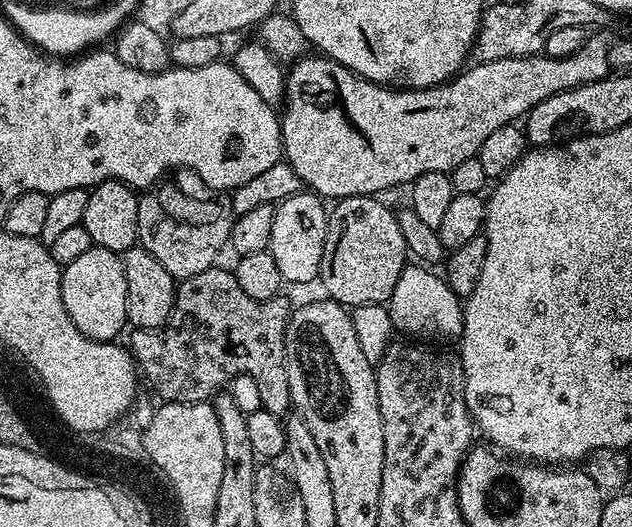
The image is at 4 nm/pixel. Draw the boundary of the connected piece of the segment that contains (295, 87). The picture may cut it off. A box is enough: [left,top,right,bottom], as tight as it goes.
[280,35,611,199]

